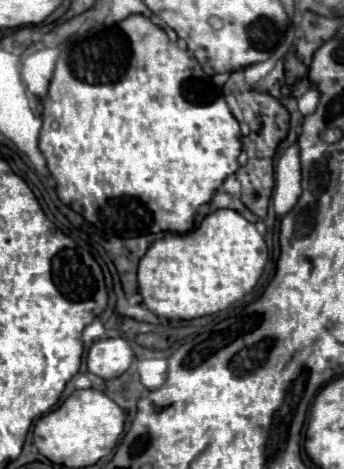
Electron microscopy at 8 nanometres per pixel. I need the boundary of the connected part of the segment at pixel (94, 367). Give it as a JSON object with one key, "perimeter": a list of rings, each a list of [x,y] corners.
{"perimeter":[[[107,338],[93,342],[87,354],[87,368],[95,376],[111,380],[121,376],[131,366],[131,360],[133,360],[133,350],[127,340]]]}

